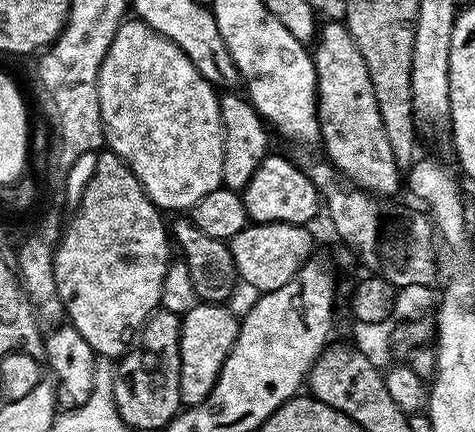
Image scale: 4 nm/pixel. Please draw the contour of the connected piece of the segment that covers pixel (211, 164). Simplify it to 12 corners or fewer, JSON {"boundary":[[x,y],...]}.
{"boundary":[[139,21],[97,89],[107,150],[161,212],[222,186],[217,88]]}

